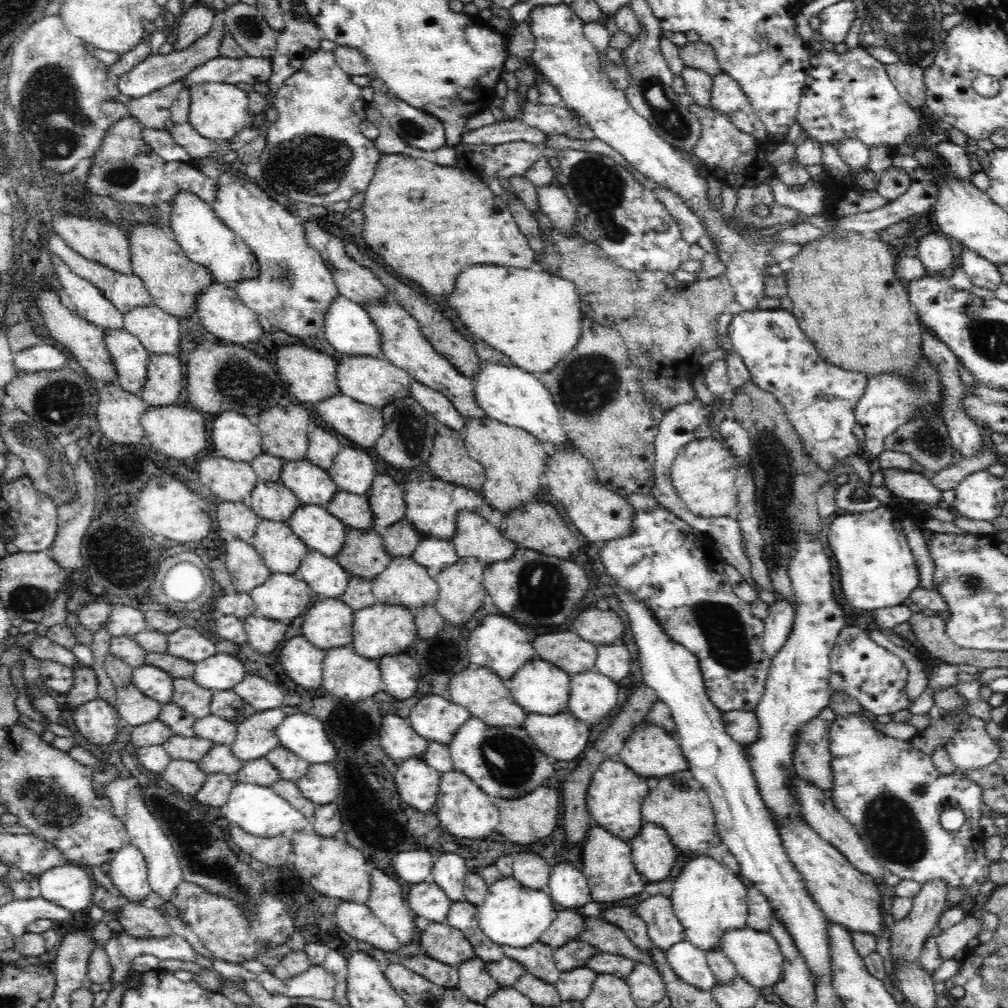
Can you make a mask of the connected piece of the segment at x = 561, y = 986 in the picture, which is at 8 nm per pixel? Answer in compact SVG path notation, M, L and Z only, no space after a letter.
M586 966L577 967L561 972L554 986L563 1002L584 1001L590 995L598 976L598 973Z

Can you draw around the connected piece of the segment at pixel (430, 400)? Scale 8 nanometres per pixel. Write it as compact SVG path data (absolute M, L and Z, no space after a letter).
M415 379L410 384L410 396L417 400L428 414L454 430L463 431L466 419L441 392L420 384Z

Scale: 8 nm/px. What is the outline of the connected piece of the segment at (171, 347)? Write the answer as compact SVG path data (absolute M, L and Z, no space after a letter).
M154 304L134 308L123 315L125 329L138 338L149 354L180 354L180 320L176 316L164 312Z

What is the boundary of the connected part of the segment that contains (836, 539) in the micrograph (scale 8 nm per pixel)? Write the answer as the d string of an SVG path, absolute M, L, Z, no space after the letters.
M894 498L897 502L897 510L895 515L888 509L888 505L881 504L874 511L868 513L860 513L859 515L841 512L835 520L830 524L828 532L828 546L832 550L832 556L836 560L838 572L840 572L840 584L844 598L848 604L852 604L854 608L864 608L864 610L880 610L891 606L902 605L902 602L910 596L910 593L919 583L918 564L912 555L910 545L907 543L904 530L897 531L893 526L893 522L899 519L899 516L908 512L914 516L914 523L918 524L918 520L924 520L929 514L928 512L914 511L909 506L909 502L901 501Z

